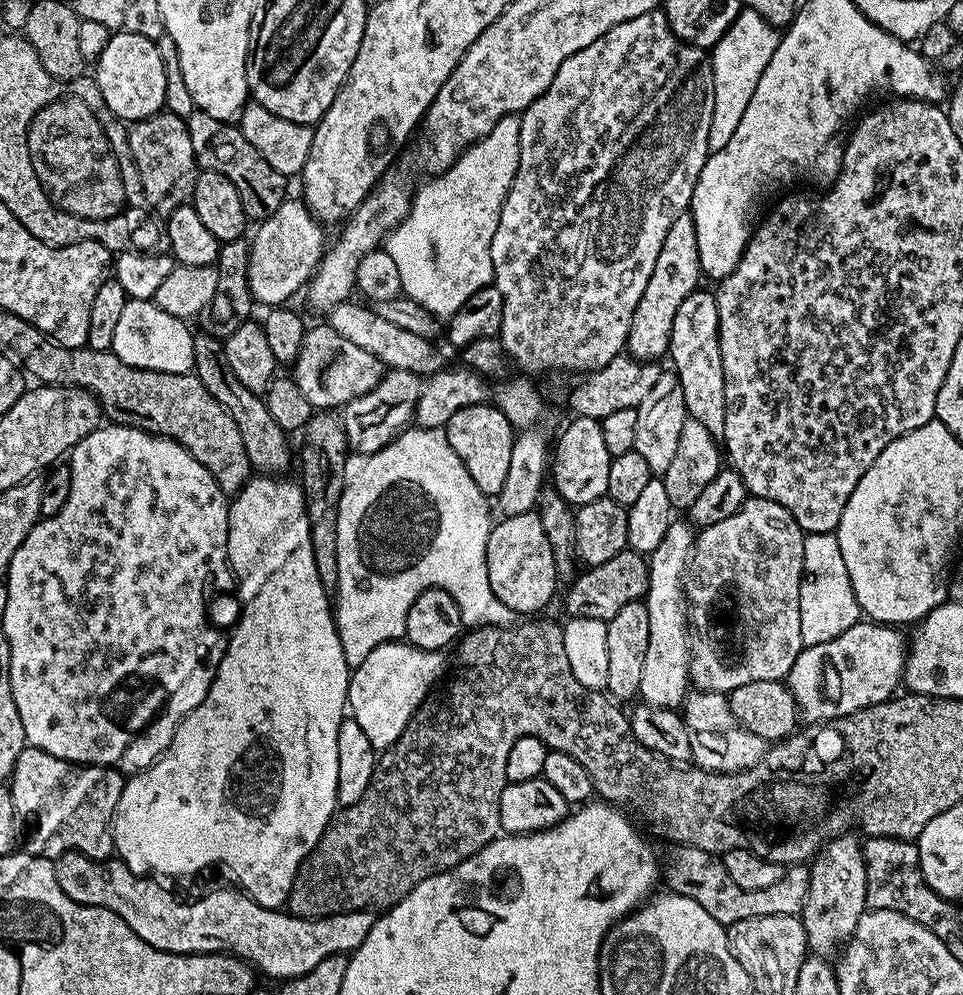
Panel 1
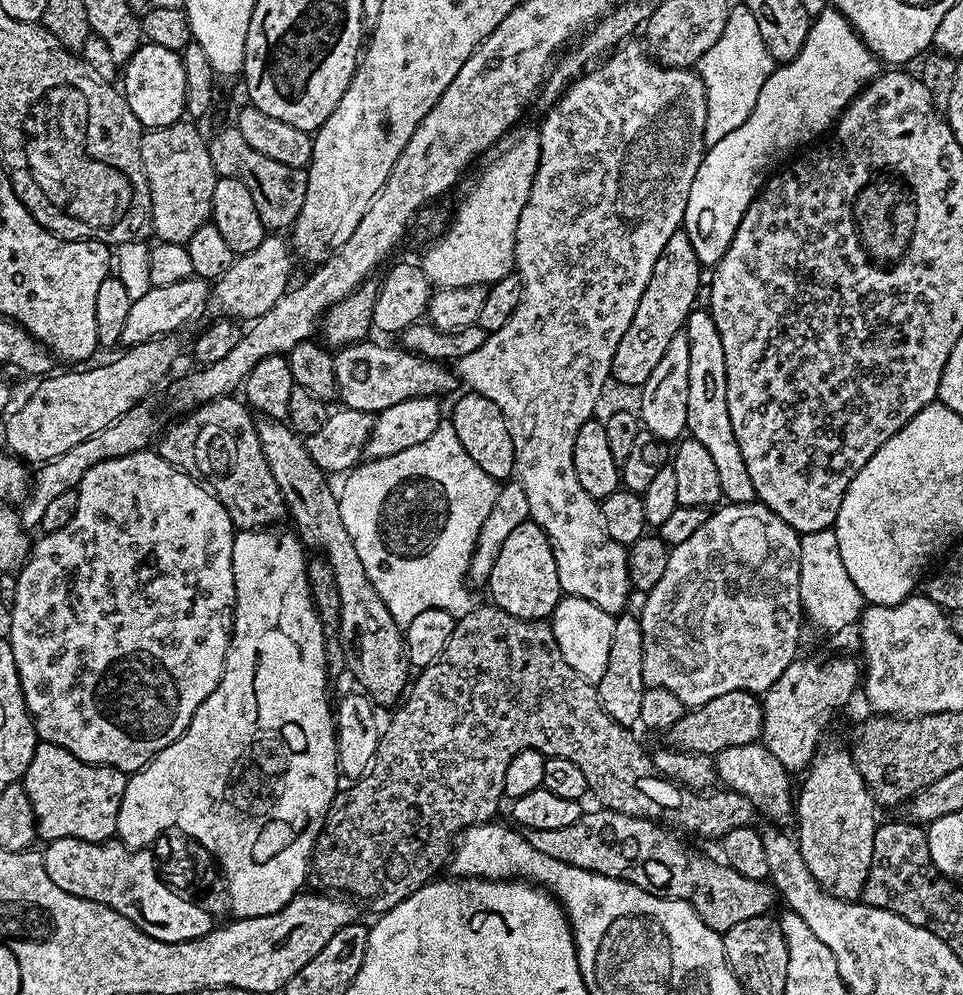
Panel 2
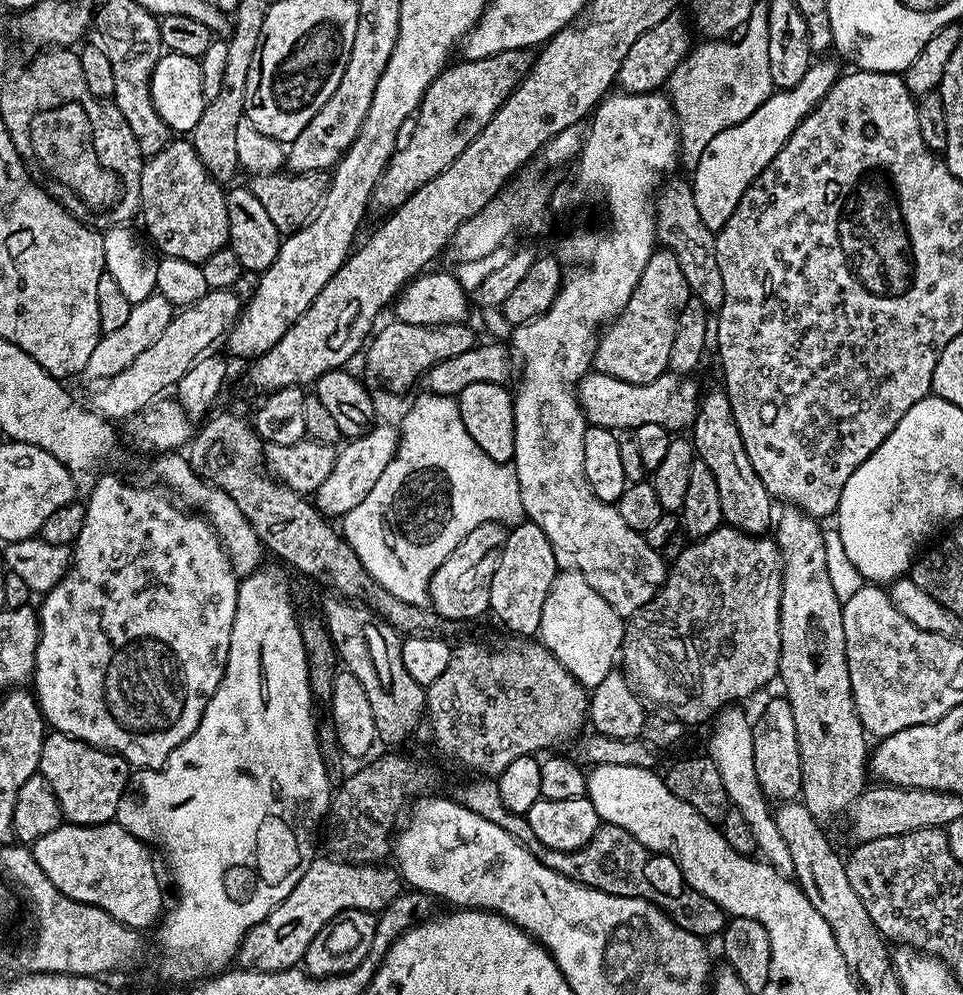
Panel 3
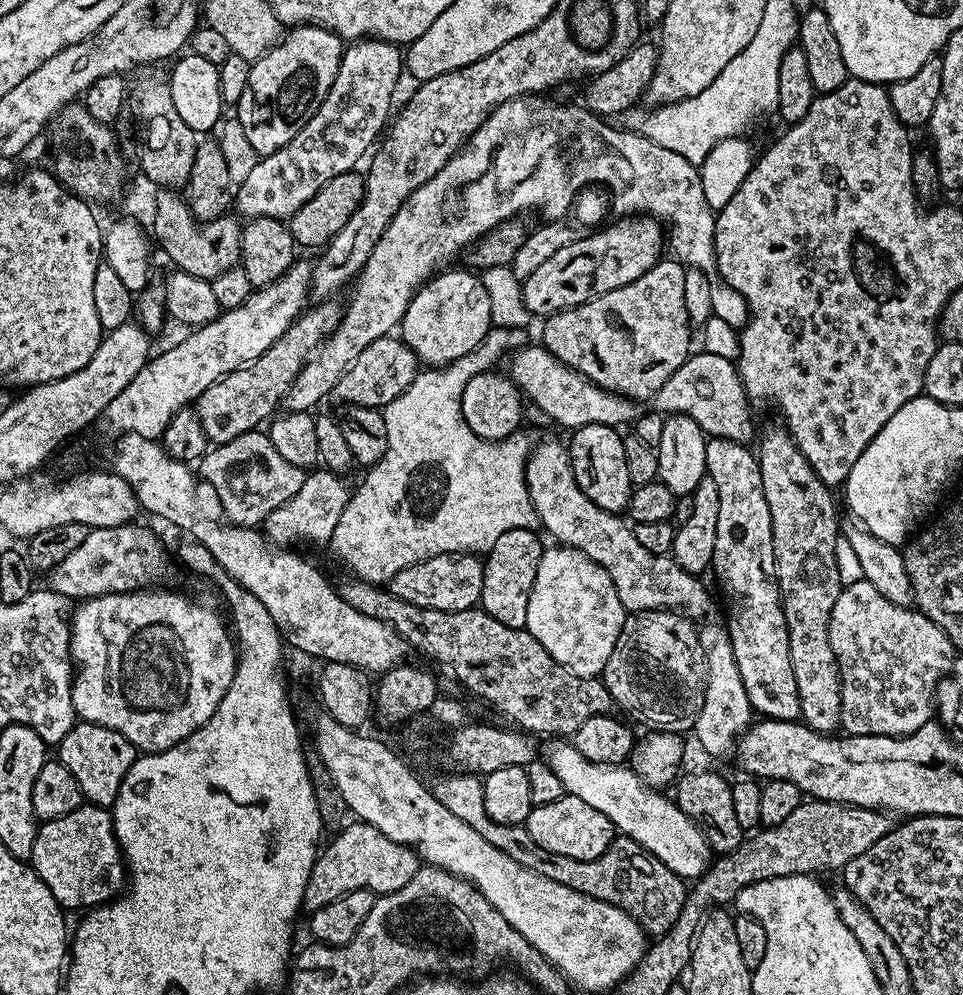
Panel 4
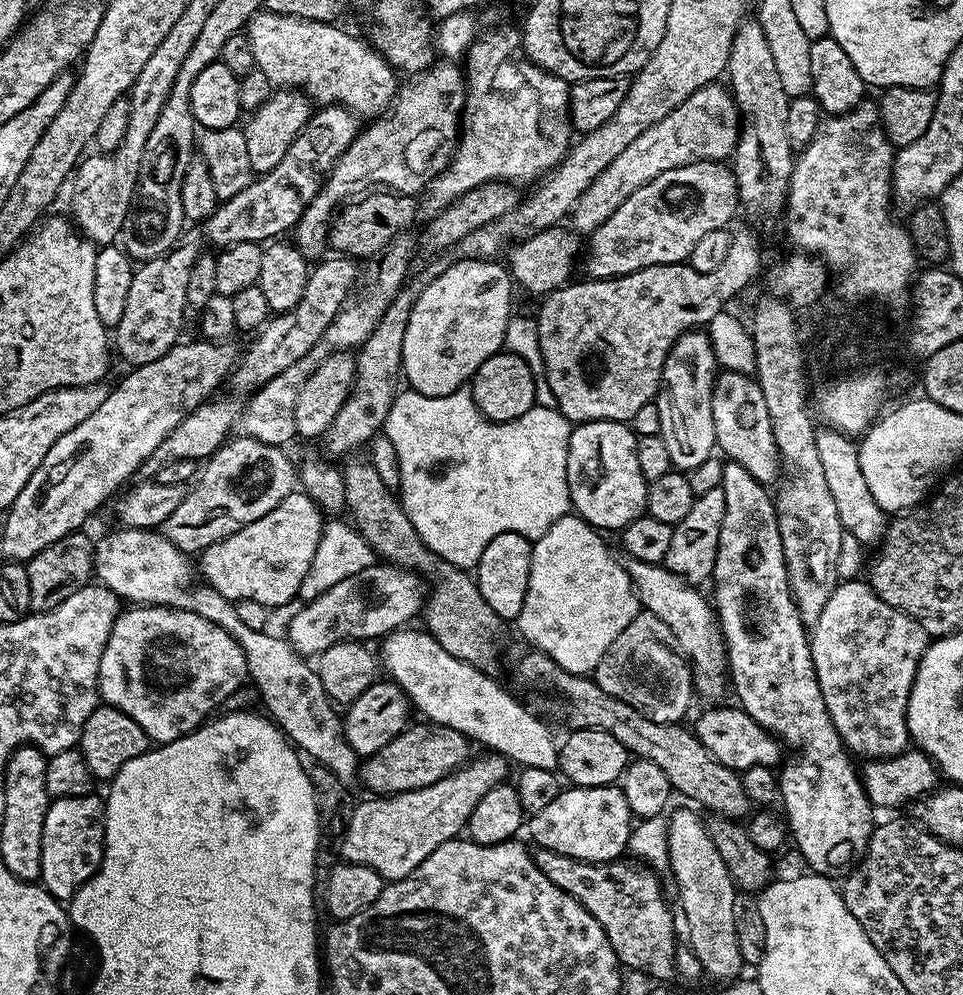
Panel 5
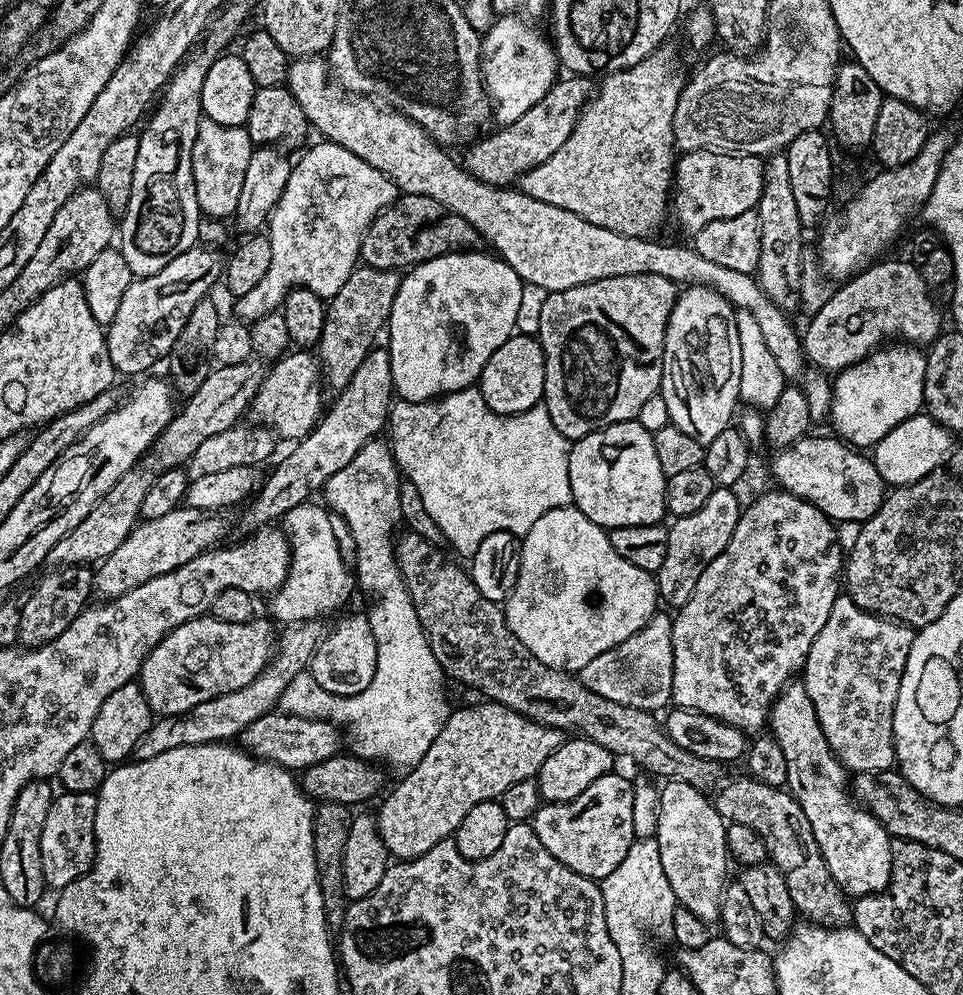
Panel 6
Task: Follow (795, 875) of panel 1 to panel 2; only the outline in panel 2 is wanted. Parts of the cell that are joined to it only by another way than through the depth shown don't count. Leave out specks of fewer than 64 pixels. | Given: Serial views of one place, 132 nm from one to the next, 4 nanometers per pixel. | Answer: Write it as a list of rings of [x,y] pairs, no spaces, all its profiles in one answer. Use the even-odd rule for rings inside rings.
[[[603,806],[597,809],[597,812],[585,811],[578,822],[562,826],[562,830],[525,828],[526,842],[530,842],[534,850],[570,866],[625,880],[655,896],[686,902],[710,930],[721,934],[728,932],[730,926],[738,926],[738,922],[769,915],[776,900],[778,904],[776,887],[768,880],[746,878],[719,859],[691,856],[683,842],[671,836],[671,831],[643,816],[627,816]]]

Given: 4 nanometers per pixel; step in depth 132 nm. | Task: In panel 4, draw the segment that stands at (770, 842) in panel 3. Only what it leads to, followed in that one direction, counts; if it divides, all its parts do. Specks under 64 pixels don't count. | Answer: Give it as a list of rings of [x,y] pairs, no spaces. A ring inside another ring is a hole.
[[[723,623],[708,624],[698,632],[701,645],[708,647],[708,677],[702,680],[704,701],[696,719],[694,737],[712,756],[733,755],[737,739],[754,720],[750,698],[746,698],[746,686],[742,686],[742,674],[738,674],[738,662],[734,662],[732,639]]]

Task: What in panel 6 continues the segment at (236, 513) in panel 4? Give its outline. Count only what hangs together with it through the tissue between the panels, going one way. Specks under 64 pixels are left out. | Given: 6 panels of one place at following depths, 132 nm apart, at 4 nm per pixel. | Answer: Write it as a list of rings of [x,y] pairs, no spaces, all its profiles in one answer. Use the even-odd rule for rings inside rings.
[[[181,506],[170,514],[162,514],[162,518],[137,523],[126,542],[122,542],[114,554],[99,561],[94,572],[95,595],[111,598],[126,594],[134,590],[134,586],[142,586],[142,582],[150,582],[150,578],[158,578],[158,574],[170,574],[170,570],[190,562],[190,558],[219,545],[228,530],[228,524],[222,517],[220,514],[199,512],[196,508]]]

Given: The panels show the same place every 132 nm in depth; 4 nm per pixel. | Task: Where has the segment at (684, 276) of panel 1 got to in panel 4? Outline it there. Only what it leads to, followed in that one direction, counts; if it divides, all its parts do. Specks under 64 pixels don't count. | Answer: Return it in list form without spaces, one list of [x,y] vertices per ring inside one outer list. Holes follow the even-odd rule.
[[[662,258],[653,268],[646,270],[642,278],[634,278],[634,282],[618,286],[618,290],[610,290],[585,304],[554,313],[543,321],[543,347],[554,354],[554,358],[598,386],[637,402],[651,401],[658,390],[662,390],[670,374],[674,374],[674,370],[678,370],[690,355],[688,347],[692,344],[693,329],[686,310],[685,271],[685,266],[675,259]]]

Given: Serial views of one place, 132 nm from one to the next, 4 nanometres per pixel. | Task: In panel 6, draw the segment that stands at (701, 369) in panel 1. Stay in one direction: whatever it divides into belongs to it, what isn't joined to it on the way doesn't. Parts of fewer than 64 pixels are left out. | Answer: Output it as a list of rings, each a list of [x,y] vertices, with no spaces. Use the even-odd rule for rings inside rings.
[[[789,682],[776,695],[770,713],[770,732],[776,737],[778,746],[782,746],[782,754],[786,754],[787,791],[791,792],[798,806],[802,806],[802,814],[806,814],[810,830],[814,830],[814,842],[818,842],[818,850],[822,850],[822,858],[826,858],[834,882],[838,882],[840,889],[852,898],[881,892],[890,882],[893,837],[888,835],[878,818],[856,803],[850,791],[850,773],[830,748],[830,742],[826,742],[826,734],[822,732],[818,714],[814,714],[814,702],[810,702],[804,683]]]

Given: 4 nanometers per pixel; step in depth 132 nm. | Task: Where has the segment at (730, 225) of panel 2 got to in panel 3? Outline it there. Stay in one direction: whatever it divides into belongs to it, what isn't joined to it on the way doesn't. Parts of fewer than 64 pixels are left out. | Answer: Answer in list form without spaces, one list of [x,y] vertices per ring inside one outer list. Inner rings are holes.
[[[830,61],[813,62],[806,70],[806,78],[798,82],[793,88],[782,88],[773,91],[771,96],[750,114],[740,124],[722,130],[722,134],[714,134],[710,138],[710,146],[702,150],[702,158],[698,166],[691,173],[690,187],[694,196],[694,203],[702,222],[713,233],[717,233],[726,226],[730,214],[738,206],[742,194],[756,181],[758,174],[772,159],[782,146],[794,134],[794,130],[812,111],[826,98],[826,94],[834,86],[838,78],[838,71]]]

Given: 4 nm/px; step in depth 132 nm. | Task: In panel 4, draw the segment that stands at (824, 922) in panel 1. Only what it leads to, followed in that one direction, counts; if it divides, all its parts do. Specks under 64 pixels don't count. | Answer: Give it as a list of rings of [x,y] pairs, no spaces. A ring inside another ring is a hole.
[[[776,422],[764,432],[764,437],[760,440],[758,447],[758,459],[760,461],[760,473],[762,474],[762,494],[766,494],[766,506],[770,506],[770,526],[772,527],[772,537],[774,538],[774,558],[776,559],[776,577],[780,583],[780,600],[784,603],[784,613],[786,614],[786,630],[790,638],[790,662],[794,666],[794,682],[798,686],[798,698],[800,699],[800,716],[803,723],[813,728],[816,732],[832,734],[840,728],[840,707],[842,698],[840,697],[840,667],[836,665],[834,650],[830,646],[830,614],[834,610],[834,602],[838,602],[838,594],[841,590],[841,582],[838,578],[838,562],[834,562],[834,546],[842,532],[842,520],[836,517],[836,500],[832,497],[833,489],[818,478],[818,474],[810,466],[798,450],[798,446],[792,441],[792,436],[783,423]]]

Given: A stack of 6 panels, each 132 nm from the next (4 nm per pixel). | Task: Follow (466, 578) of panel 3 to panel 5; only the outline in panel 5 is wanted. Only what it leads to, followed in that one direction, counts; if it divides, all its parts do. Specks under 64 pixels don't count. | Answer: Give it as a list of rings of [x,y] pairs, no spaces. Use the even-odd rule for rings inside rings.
[[[374,562],[366,570],[358,570],[358,574],[350,574],[350,578],[342,578],[342,582],[330,586],[326,594],[307,601],[292,616],[288,624],[286,639],[293,650],[305,658],[319,657],[331,644],[342,640],[355,640],[357,642],[372,642],[372,639],[383,638],[390,632],[397,631],[411,625],[412,620],[421,615],[426,599],[426,584],[417,573],[409,572],[406,568],[397,568],[395,564],[387,562]]]

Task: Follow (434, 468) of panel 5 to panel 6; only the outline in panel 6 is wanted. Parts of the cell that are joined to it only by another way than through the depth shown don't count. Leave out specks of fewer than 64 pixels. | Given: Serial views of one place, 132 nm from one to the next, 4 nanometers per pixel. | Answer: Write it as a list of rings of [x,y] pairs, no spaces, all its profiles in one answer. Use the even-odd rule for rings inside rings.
[[[476,386],[417,404],[397,399],[390,412],[390,432],[391,428],[392,452],[383,444],[383,439],[368,440],[358,454],[354,454],[354,458],[350,458],[350,462],[346,462],[346,466],[334,474],[334,478],[325,482],[322,489],[322,496],[328,499],[331,511],[346,518],[350,534],[354,534],[354,571],[361,586],[369,588],[376,595],[376,608],[380,613],[374,616],[378,650],[374,678],[370,678],[370,686],[366,686],[366,690],[358,695],[339,696],[330,694],[330,690],[322,690],[311,671],[305,670],[286,686],[278,708],[295,716],[329,720],[341,729],[348,728],[348,736],[352,739],[351,751],[355,755],[384,766],[393,764],[399,770],[407,770],[421,760],[426,750],[430,750],[430,742],[438,738],[438,730],[442,730],[448,721],[450,705],[444,693],[444,670],[438,658],[434,658],[434,650],[430,650],[418,610],[414,610],[414,602],[410,602],[410,594],[398,570],[396,524],[401,523],[399,494],[402,473],[396,469],[396,464],[404,471],[403,475],[418,486],[418,494],[422,494],[422,502],[430,518],[438,522],[438,530],[442,530],[444,540],[452,543],[451,551],[471,558],[486,534],[513,532],[517,538],[522,538],[530,526],[534,526],[534,522],[546,514],[546,510],[567,508],[572,504],[568,469],[570,441],[557,430],[554,422],[550,422],[550,414],[544,407],[537,406],[513,416],[503,416],[486,406],[486,398],[482,398]]]

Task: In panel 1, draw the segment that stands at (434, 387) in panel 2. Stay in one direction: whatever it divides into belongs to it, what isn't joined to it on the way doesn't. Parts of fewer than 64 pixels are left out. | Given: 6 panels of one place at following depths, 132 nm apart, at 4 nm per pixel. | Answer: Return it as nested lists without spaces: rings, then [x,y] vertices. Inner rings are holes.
[[[322,322],[317,328],[309,327],[305,331],[304,341],[296,356],[294,379],[298,390],[306,394],[313,409],[336,410],[336,407],[347,406],[354,398],[370,394],[370,390],[374,390],[374,386],[378,386],[384,377],[385,371],[386,367],[374,354],[354,346],[353,342],[332,329],[328,322]]]

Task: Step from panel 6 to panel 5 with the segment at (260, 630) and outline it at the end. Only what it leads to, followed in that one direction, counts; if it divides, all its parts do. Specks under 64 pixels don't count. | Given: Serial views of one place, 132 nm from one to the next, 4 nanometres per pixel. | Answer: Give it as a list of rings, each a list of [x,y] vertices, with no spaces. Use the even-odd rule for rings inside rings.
[[[132,606],[129,609],[129,612],[128,609],[121,611],[120,617],[114,622],[114,630],[110,630],[110,638],[104,643],[102,662],[100,663],[100,698],[107,707],[120,708],[122,714],[130,714],[130,718],[134,718],[134,722],[138,722],[138,726],[142,726],[149,741],[155,742],[157,745],[169,744],[180,736],[185,736],[188,732],[199,728],[217,711],[215,708],[219,704],[223,705],[235,692],[241,691],[243,684],[240,683],[245,683],[248,674],[246,654],[239,642],[230,634],[226,634],[226,630],[222,630],[222,626],[214,626],[214,622],[206,622],[206,618],[198,618],[198,614],[159,606]]]

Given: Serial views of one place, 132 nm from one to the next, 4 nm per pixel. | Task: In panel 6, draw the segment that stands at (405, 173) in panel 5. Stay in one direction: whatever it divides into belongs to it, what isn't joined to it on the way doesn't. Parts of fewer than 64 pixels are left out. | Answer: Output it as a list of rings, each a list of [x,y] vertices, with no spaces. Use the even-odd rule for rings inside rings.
[[[504,14],[496,23],[496,56],[492,56],[492,72],[484,83],[492,101],[492,118],[499,127],[512,125],[531,106],[536,106],[558,79],[558,59],[551,39],[539,36],[527,19],[516,14]],[[321,139],[321,144],[313,148],[305,147],[304,153],[297,159],[290,170],[290,182],[286,182],[286,190],[282,190],[282,198],[274,206],[266,225],[266,235],[270,242],[270,266],[258,283],[246,294],[235,297],[235,315],[245,322],[262,318],[266,314],[277,311],[283,305],[286,294],[291,288],[314,290],[314,294],[330,298],[346,286],[346,278],[360,260],[360,243],[364,231],[372,225],[372,219],[384,208],[389,208],[396,201],[398,191],[391,180],[381,170],[370,166],[362,158],[334,141]]]

